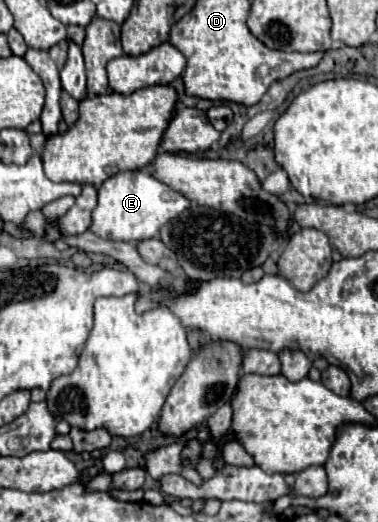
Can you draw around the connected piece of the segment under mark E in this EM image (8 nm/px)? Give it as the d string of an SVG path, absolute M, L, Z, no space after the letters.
M120 171L106 179L98 189L98 205L92 211L90 231L98 237L112 241L130 241L138 243L150 237L156 237L162 225L180 215L190 207L190 201L168 185L160 183L156 177L146 175L144 171Z

